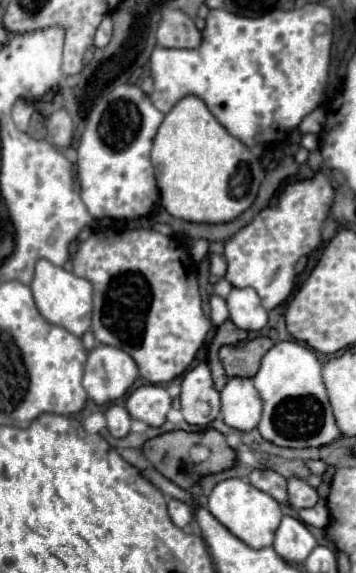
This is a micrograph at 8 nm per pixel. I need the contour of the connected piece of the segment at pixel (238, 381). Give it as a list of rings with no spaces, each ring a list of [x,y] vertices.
[[[230,378],[222,398],[222,420],[242,432],[256,428],[262,416],[262,400],[250,378]]]

